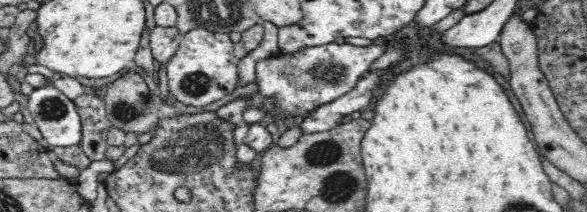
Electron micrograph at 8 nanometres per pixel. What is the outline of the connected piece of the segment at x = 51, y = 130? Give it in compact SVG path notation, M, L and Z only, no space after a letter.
M53 84L46 88L37 88L28 96L28 112L32 123L36 124L40 136L51 149L54 146L78 146L82 140L81 117L72 99L69 99Z

